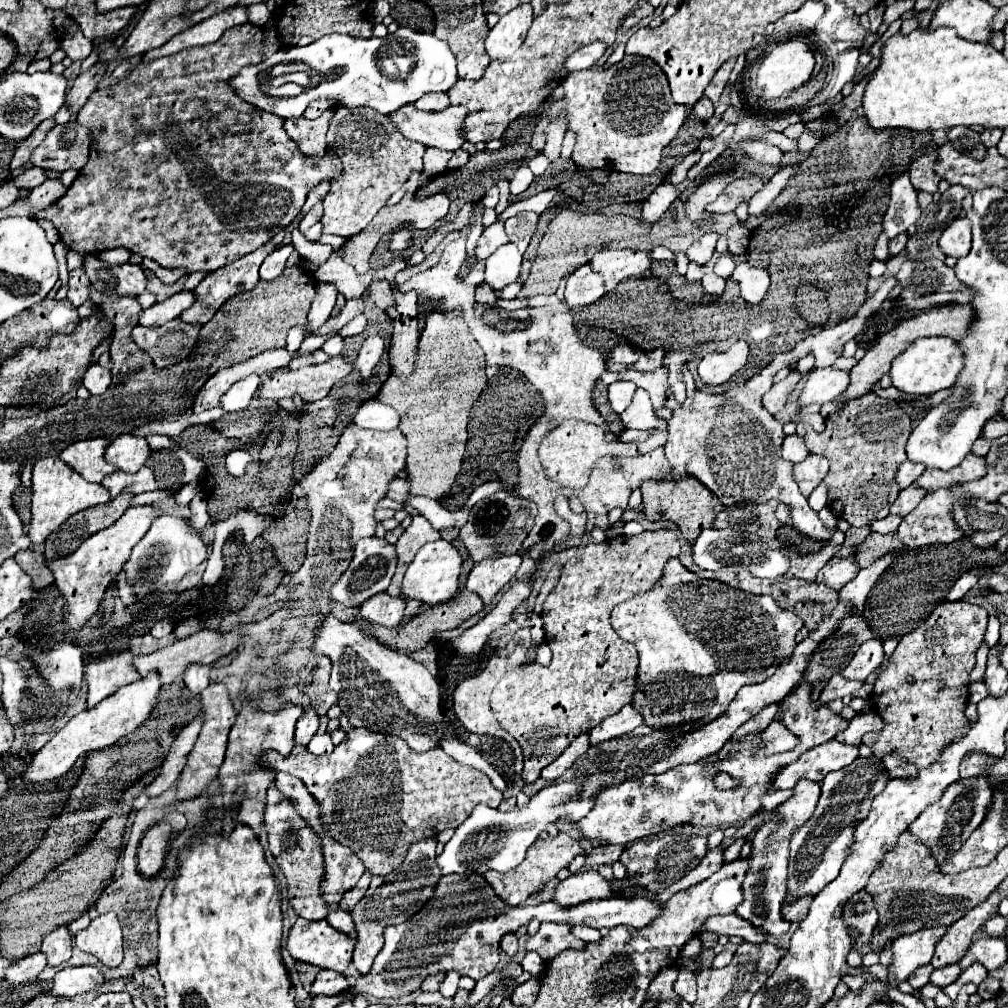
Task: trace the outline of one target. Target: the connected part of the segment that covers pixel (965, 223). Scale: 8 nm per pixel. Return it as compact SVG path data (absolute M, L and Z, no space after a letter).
M958 218L952 222L950 228L946 228L938 240L940 250L946 256L962 258L970 252L970 220Z

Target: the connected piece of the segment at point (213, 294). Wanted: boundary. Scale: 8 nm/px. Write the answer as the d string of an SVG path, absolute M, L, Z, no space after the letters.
M266 244L266 246L258 248L256 252L250 252L250 254L242 256L242 258L230 262L228 266L224 266L224 268L212 272L210 276L206 276L206 278L192 290L194 296L196 296L196 302L194 302L194 304L190 306L190 310L186 310L186 314L182 314L180 318L182 318L186 324L200 324L200 326L204 326L228 298L232 298L232 296L236 296L236 294L240 294L240 292L248 292L248 290L252 290L252 288L256 286L256 282L258 282L258 278L260 278L260 276L258 276L258 268L260 268L260 264L264 262L264 258L266 258L272 250L274 250L274 244Z

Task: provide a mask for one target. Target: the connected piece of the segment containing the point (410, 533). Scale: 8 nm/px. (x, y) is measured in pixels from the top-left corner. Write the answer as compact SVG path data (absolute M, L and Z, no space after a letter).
M414 516L412 524L404 530L404 534L400 536L400 540L396 542L396 550L398 550L398 568L396 568L396 574L388 586L388 594L390 596L400 596L400 588L402 588L402 578L404 578L404 572L408 568L408 564L414 560L416 552L428 544L428 542L434 542L434 540L440 540L440 534L438 530L434 530L430 526L430 522L424 518L424 516Z

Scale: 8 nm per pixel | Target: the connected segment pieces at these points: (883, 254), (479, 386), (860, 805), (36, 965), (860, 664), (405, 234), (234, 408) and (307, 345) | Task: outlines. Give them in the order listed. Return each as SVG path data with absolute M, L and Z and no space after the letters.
M880 234L878 236L878 242L876 242L876 248L874 248L874 256L876 256L876 260L880 260L880 262L886 262L888 260L888 238L884 236L884 234Z
M428 314L420 338L418 362L414 374L404 382L390 376L382 390L382 402L400 414L400 430L408 438L408 484L412 494L440 500L446 496L460 472L466 442L468 416L488 384L486 358L460 314Z
M874 756L856 758L850 766L826 774L826 778L822 780L822 794L810 822L794 830L794 838L790 838L790 864L784 898L786 904L802 896L818 894L828 882L838 876L842 862L848 854L848 846L852 844L856 824L866 818L874 796L880 794L886 784L888 776L882 766L882 760Z
M42 952L30 954L18 962L14 962L6 970L6 980L12 984L24 984L36 980L36 976L46 968L46 956Z
M868 640L864 642L856 656L852 658L852 662L840 672L844 678L850 678L850 680L866 680L868 674L872 674L874 670L880 668L884 660L884 650L882 650L882 642L880 640Z
M398 228L396 232L392 232L392 242L390 242L390 252L394 254L402 254L410 244L410 228Z
M252 374L246 380L238 380L236 384L232 384L228 388L228 392L220 398L220 408L224 412L240 412L240 410L246 410L250 406L252 396L258 390L258 382L260 382L260 378L256 374Z
M330 332L330 334L325 334L325 335L312 334L309 337L305 338L299 350L314 351L314 350L320 349L322 344L326 341L326 338L330 338L330 336L334 336L334 334L338 334L338 332Z

